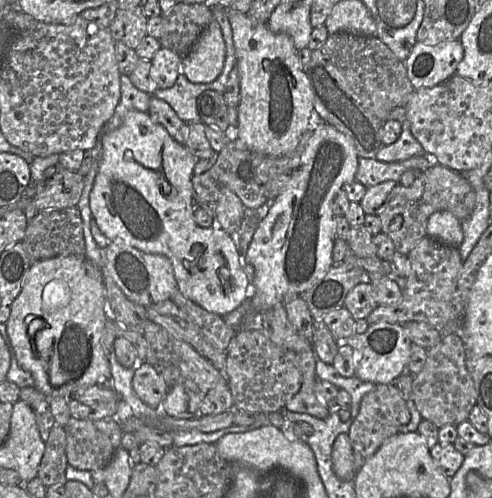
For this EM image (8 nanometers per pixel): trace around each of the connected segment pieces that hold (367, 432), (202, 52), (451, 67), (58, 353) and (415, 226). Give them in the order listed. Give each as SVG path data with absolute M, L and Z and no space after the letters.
M393 384L375 385L373 390L363 396L358 415L353 419L347 434L353 449L355 469L360 469L380 445L390 436L399 433L399 428L409 420L406 400L397 387Z
M213 19L182 58L181 71L192 83L212 82L223 70L225 54L220 25Z
M445 40L437 44L418 42L404 65L415 90L432 88L456 74L464 57L460 40Z
M65 256L32 263L5 324L18 365L32 375L34 387L49 397L63 384L87 388L102 379L110 380L109 361L104 351L104 328L108 317L102 274L86 258Z
M437 164L421 172L411 186L398 184L379 217L382 232L388 235L397 252L407 255L416 243L427 235L429 217L437 211L449 211L460 221L470 216L476 205L476 193L468 180L459 172Z

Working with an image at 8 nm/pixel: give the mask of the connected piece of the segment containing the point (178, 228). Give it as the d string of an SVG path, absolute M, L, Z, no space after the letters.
M128 112L122 125L103 135L101 141L102 157L89 198L92 216L101 232L110 242L125 243L169 258L178 290L205 310L222 317L237 309L247 299L249 279L241 266L233 236L217 225L202 228L194 219L191 178L198 157L176 142L148 112Z

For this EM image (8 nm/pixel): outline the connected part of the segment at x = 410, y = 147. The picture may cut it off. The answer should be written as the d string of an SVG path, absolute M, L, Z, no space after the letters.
M408 120L402 121L402 132L393 144L383 145L376 155L382 162L400 162L415 156L425 156L426 151L411 133Z

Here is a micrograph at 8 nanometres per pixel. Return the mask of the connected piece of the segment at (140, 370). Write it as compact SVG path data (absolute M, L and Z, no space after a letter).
M139 361L134 368L132 386L136 395L154 409L160 409L168 392L163 378L146 361Z

